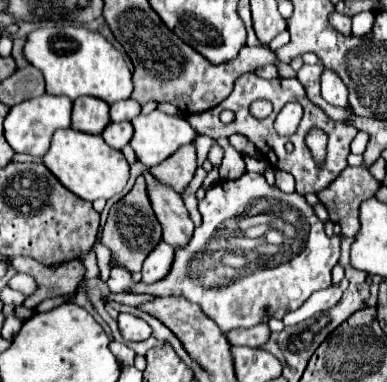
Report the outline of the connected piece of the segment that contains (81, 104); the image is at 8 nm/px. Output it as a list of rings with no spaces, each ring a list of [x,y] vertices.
[[[80,98],[74,100],[72,110],[72,128],[88,134],[102,134],[110,124],[110,106],[104,100],[96,98]]]

